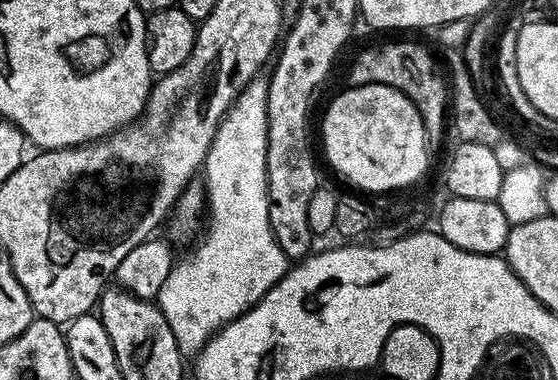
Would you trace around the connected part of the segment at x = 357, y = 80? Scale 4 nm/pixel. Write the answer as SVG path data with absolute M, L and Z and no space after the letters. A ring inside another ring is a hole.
M383 42L380 46L367 46L351 62L347 70L347 86L364 86L365 84L385 84L397 88L421 112L425 124L428 147L435 148L443 142L443 133L449 130L449 86L439 75L431 54L415 42Z

